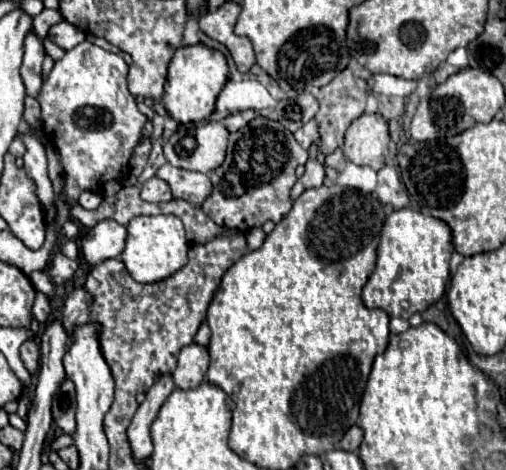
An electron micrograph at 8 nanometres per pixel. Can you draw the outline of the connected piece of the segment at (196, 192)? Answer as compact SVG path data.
M164 163L156 175L172 187L174 199L184 199L194 207L200 207L200 203L204 203L204 199L208 197L208 191L212 191L212 183L206 173L186 171Z

